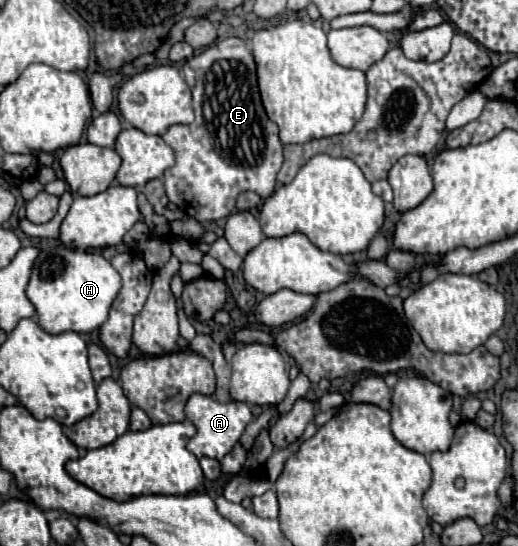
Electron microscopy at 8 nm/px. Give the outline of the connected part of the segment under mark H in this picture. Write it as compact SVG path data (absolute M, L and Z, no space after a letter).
M34 239L34 245L40 249L40 255L34 263L26 295L36 307L40 327L52 335L64 331L90 333L98 329L106 321L110 305L120 291L122 281L118 271L100 251L70 249L54 239Z

